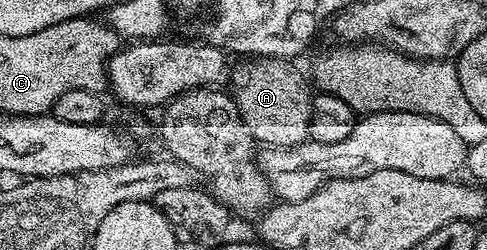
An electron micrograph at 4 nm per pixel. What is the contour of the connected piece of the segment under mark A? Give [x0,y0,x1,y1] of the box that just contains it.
[230,57,314,149]

